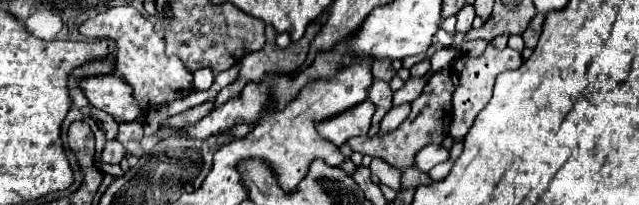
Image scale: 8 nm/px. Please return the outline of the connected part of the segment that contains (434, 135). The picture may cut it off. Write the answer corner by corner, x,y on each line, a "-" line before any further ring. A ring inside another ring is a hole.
437,71
431,75
431,79
427,81
427,85
423,87
423,93
419,99
415,99
411,105
411,113
409,117
387,137
353,137
347,141
347,145
353,151
359,151
361,155
371,155
371,157
381,157
387,163
391,163
397,169
405,169
413,165
413,157
419,149
423,149
425,145
431,143
441,143
449,131
449,121
451,121
451,95
455,90
455,86
451,80
449,71

